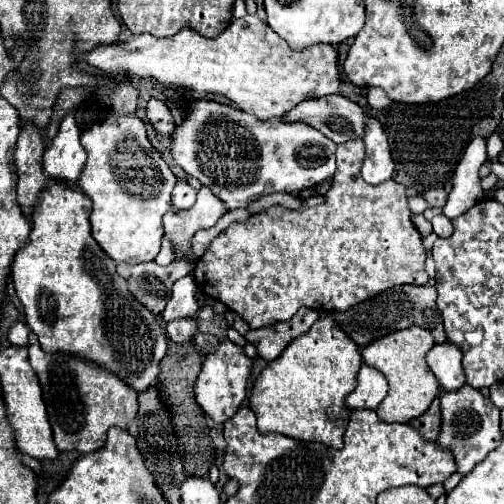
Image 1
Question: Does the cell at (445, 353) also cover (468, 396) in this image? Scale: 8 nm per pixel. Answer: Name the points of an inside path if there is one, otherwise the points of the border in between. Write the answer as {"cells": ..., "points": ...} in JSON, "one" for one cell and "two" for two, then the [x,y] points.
{"cells":"two","points":[[440,386],[448,388],[449,391],[454,391],[455,389],[462,387],[466,382]]}

